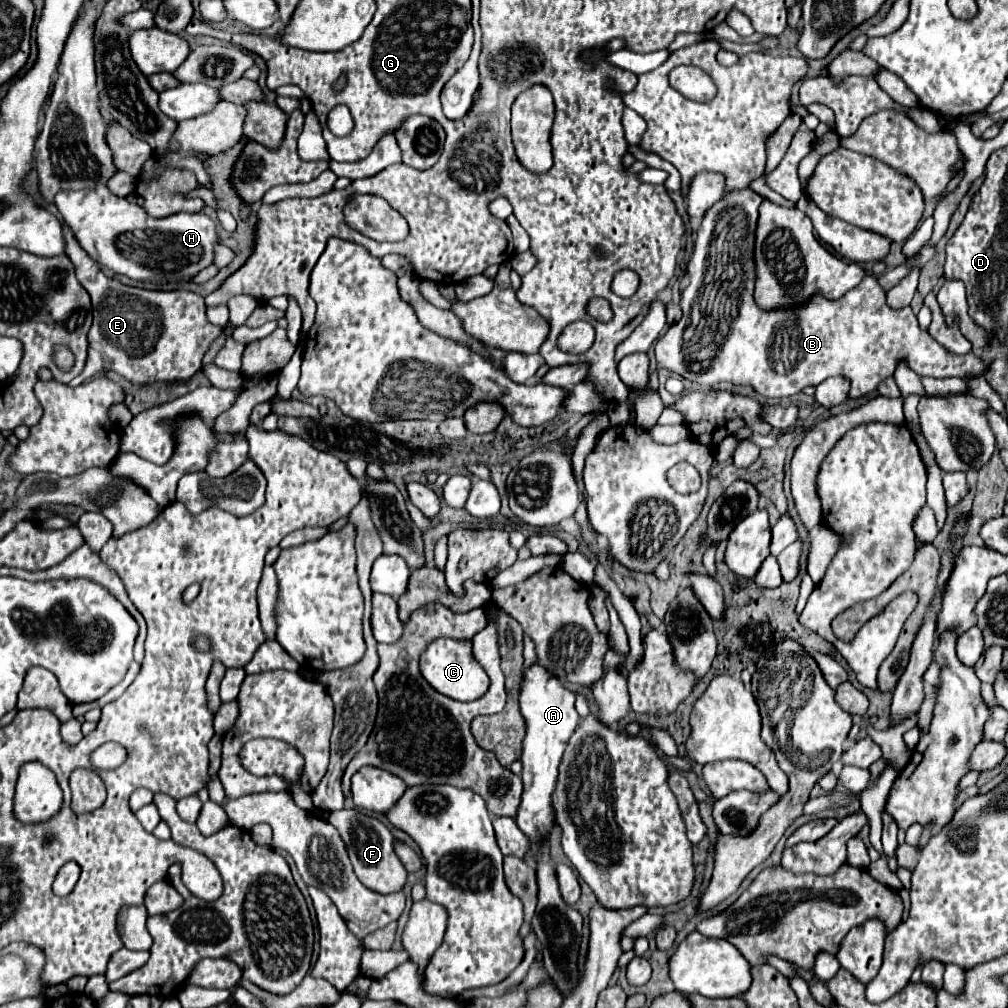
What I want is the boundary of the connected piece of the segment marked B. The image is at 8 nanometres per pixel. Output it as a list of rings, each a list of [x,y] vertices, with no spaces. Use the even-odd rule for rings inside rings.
[[[745,189],[745,191],[737,191],[737,193],[731,193],[731,195],[723,197],[723,199],[721,199],[719,203],[715,203],[715,205],[707,211],[707,215],[703,217],[703,223],[701,223],[701,227],[697,229],[697,239],[695,239],[693,255],[691,255],[691,259],[689,259],[689,263],[687,263],[687,275],[691,277],[693,287],[691,287],[691,283],[689,283],[689,287],[685,287],[685,289],[681,291],[679,307],[681,307],[681,313],[683,313],[683,315],[681,315],[681,319],[679,319],[677,323],[673,323],[673,325],[667,329],[667,333],[665,333],[665,335],[657,341],[657,345],[655,345],[655,355],[657,355],[657,365],[659,365],[659,367],[667,367],[667,369],[679,373],[681,377],[685,377],[685,379],[689,379],[689,381],[693,381],[693,383],[705,385],[705,387],[715,387],[717,383],[727,381],[727,383],[741,385],[741,387],[747,387],[747,385],[749,385],[749,387],[755,389],[755,393],[759,393],[759,395],[763,395],[763,397],[779,397],[779,399],[797,395],[797,393],[803,391],[805,387],[809,387],[809,385],[819,385],[821,381],[825,381],[827,377],[833,377],[833,375],[847,377],[847,379],[851,381],[851,397],[861,397],[861,395],[867,395],[867,393],[875,391],[879,381],[883,381],[885,377],[893,375],[893,371],[895,371],[895,367],[897,367],[897,363],[899,363],[901,359],[907,361],[907,365],[909,365],[917,375],[931,375],[931,377],[961,377],[961,379],[967,381],[967,379],[979,377],[979,375],[983,375],[983,373],[987,371],[987,365],[983,363],[983,359],[979,359],[973,351],[969,351],[969,353],[965,353],[965,355],[951,353],[951,351],[947,351],[945,347],[941,347],[935,339],[931,339],[929,333],[923,333],[923,331],[919,329],[919,325],[917,325],[917,317],[915,317],[915,313],[911,311],[911,307],[899,309],[899,311],[889,309],[889,307],[885,305],[885,291],[879,287],[877,279],[871,277],[871,275],[865,275],[865,279],[863,279],[855,289],[851,289],[843,299],[839,299],[839,301],[827,301],[827,299],[823,299],[821,295],[815,295],[807,305],[801,305],[801,307],[797,307],[797,309],[777,309],[777,311],[763,311],[763,309],[759,309],[759,307],[755,305],[755,301],[753,301],[753,281],[755,281],[753,241],[755,241],[757,209],[759,209],[761,203],[763,203],[763,197],[761,197],[761,195],[757,195],[753,189]],[[705,357],[711,359],[711,367],[709,367],[709,363],[695,363],[695,359],[701,361],[701,359],[705,359]]]

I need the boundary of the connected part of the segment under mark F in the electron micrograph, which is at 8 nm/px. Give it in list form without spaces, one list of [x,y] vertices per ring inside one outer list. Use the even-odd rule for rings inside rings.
[[[345,807],[339,811],[331,811],[327,821],[331,825],[335,825],[339,835],[343,837],[343,843],[347,845],[347,855],[355,869],[355,875],[359,877],[359,881],[365,887],[371,887],[377,893],[401,891],[401,887],[405,885],[405,879],[407,879],[407,871],[393,849],[395,839],[391,835],[391,831],[379,819],[369,817],[353,807]]]

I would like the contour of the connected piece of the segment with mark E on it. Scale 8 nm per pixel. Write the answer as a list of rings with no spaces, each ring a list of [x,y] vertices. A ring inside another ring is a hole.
[[[65,227],[65,253],[73,261],[77,279],[91,295],[93,325],[89,331],[89,357],[81,383],[97,373],[115,371],[131,383],[167,381],[167,377],[193,377],[211,343],[223,333],[205,315],[205,301],[193,291],[147,291],[107,277],[81,249],[71,229]]]

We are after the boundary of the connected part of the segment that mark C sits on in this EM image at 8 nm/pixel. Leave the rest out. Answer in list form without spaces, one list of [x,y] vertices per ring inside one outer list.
[[[435,639],[419,659],[419,669],[423,679],[441,695],[451,697],[455,701],[475,701],[489,689],[489,677],[473,659],[471,641],[455,641],[455,639]]]

